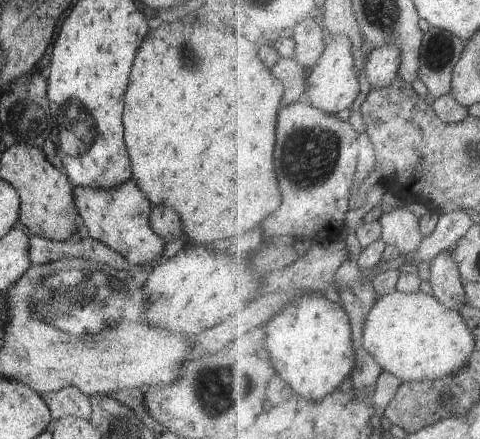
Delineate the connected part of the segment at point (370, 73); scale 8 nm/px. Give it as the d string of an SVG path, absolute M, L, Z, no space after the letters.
M395 45L374 48L367 64L366 75L373 87L389 87L401 74L402 51Z

